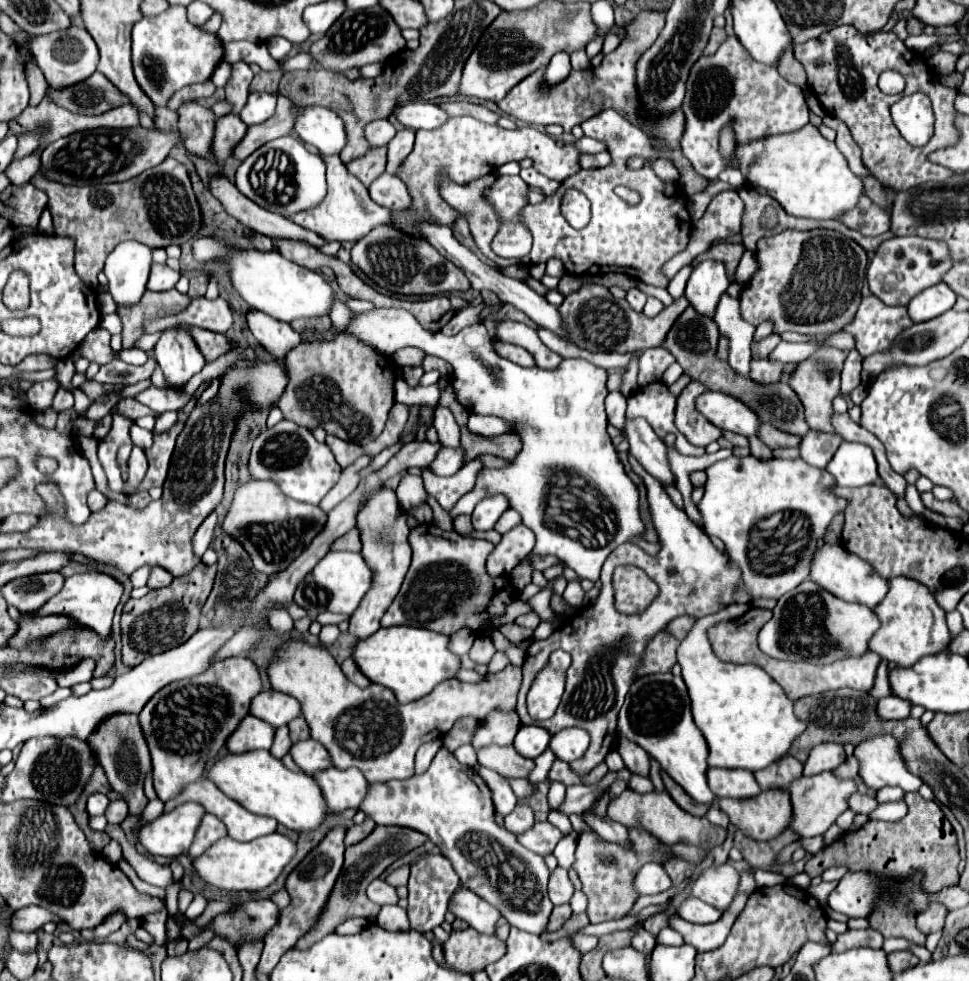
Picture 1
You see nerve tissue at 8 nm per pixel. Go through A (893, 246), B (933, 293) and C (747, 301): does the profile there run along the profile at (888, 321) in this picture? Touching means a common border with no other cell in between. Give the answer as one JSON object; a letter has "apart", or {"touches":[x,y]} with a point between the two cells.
{"A":{"touches":[886,303]},"B":{"touches":[908,314]},"C":{"touches":[854,315]}}

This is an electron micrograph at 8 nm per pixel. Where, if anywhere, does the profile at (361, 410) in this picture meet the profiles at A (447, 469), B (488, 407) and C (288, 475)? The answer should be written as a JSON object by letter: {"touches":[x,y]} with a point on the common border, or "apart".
{"A":"apart","B":{"touches":[368,344]},"C":{"touches":[297,423]}}

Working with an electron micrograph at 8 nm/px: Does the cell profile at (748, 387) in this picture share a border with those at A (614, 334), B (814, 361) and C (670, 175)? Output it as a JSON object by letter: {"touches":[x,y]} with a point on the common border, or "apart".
{"A":{"touches":[672,324]},"B":{"touches":[801,402]},"C":"apart"}

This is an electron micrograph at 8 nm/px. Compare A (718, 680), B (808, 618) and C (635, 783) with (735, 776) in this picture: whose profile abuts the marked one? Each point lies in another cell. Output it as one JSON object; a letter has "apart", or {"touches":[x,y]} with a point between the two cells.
{"A":{"touches":[732,768]},"B":"apart","C":"apart"}

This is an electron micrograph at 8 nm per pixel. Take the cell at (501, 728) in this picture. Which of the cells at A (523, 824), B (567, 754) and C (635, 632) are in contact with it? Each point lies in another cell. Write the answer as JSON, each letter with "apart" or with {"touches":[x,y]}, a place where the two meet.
{"A":"apart","B":"apart","C":{"touches":[518,717]}}

